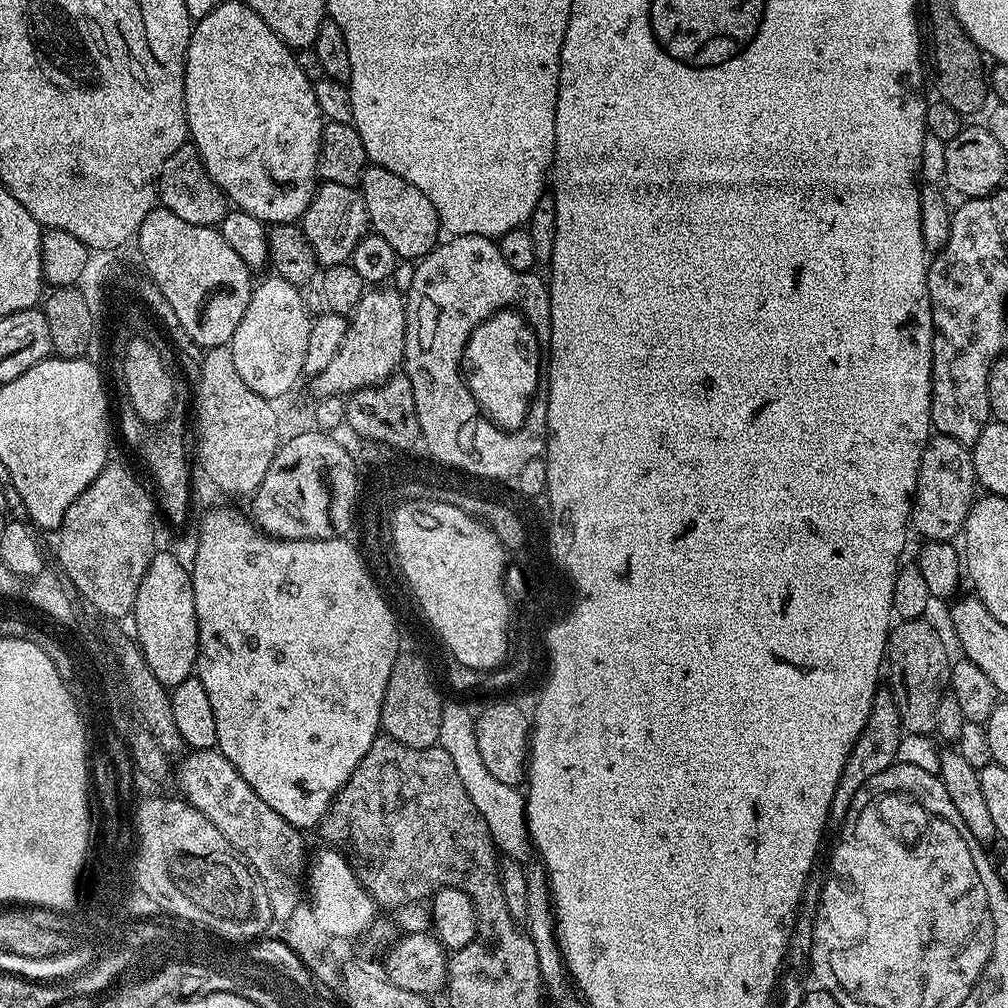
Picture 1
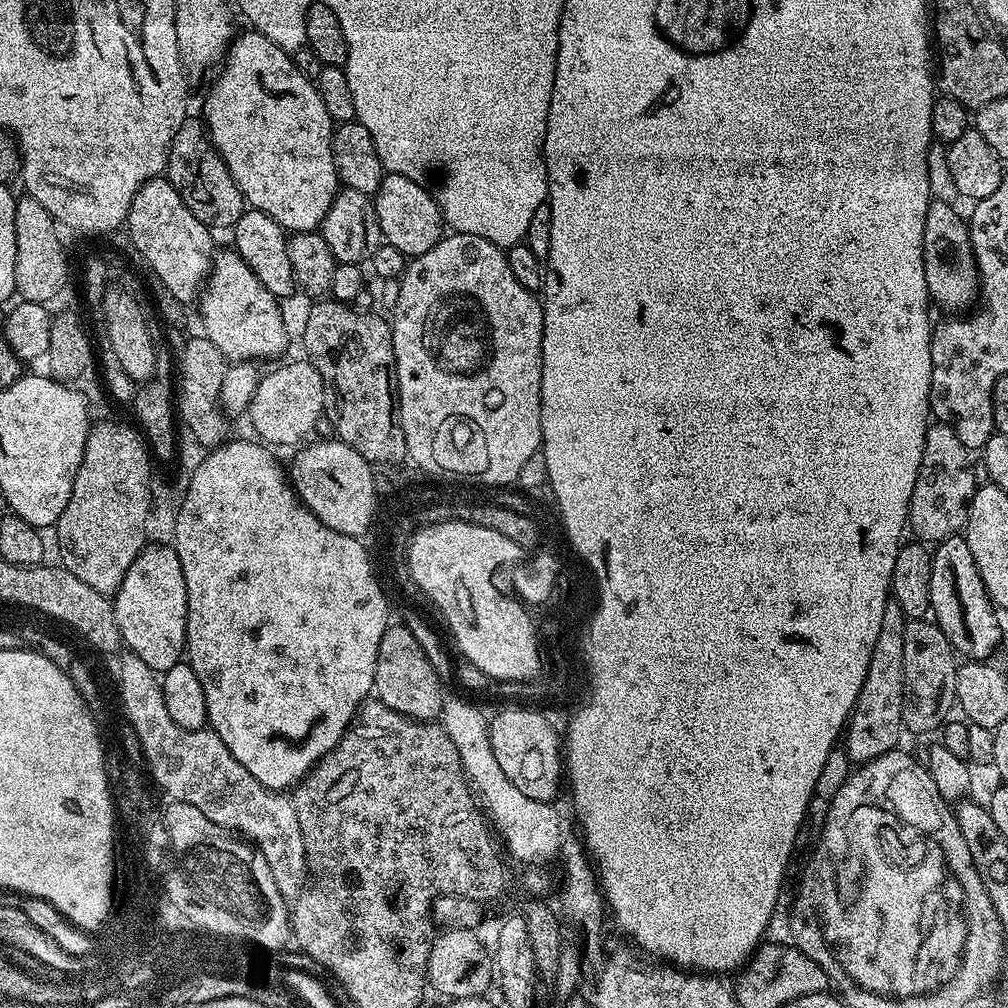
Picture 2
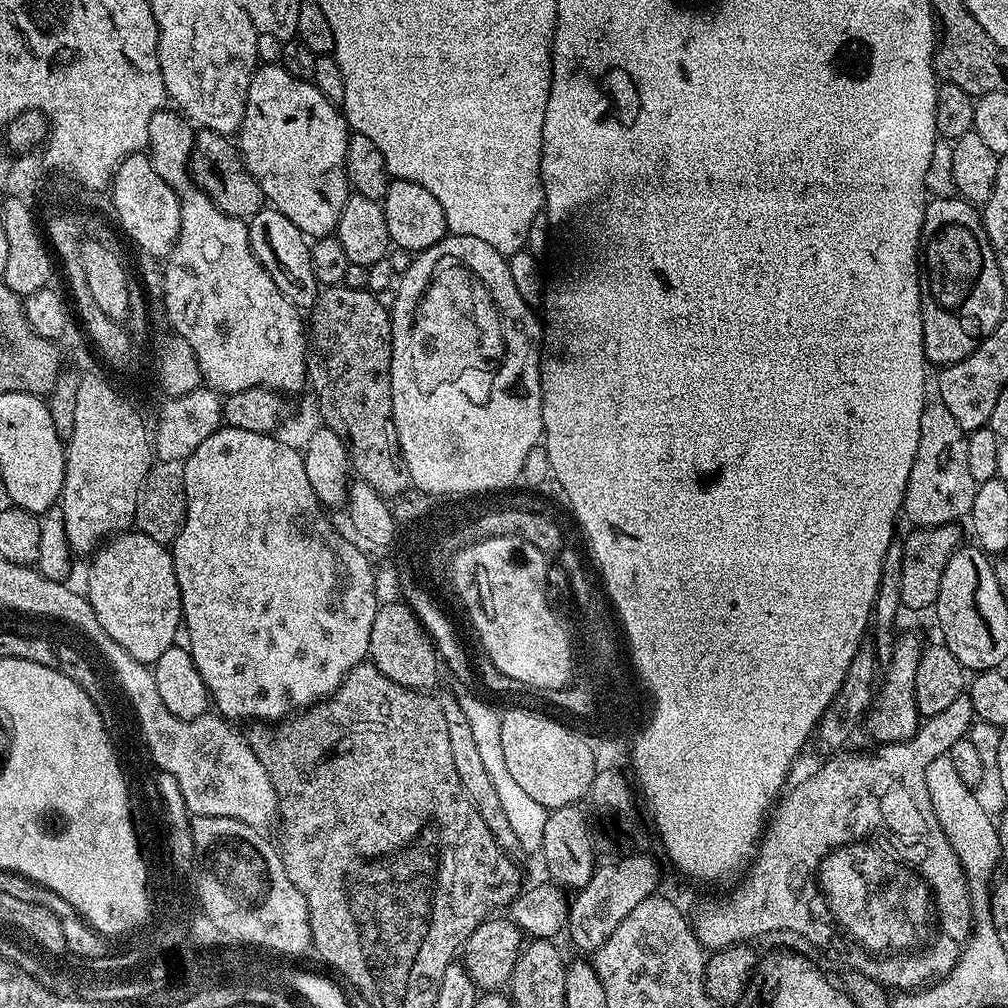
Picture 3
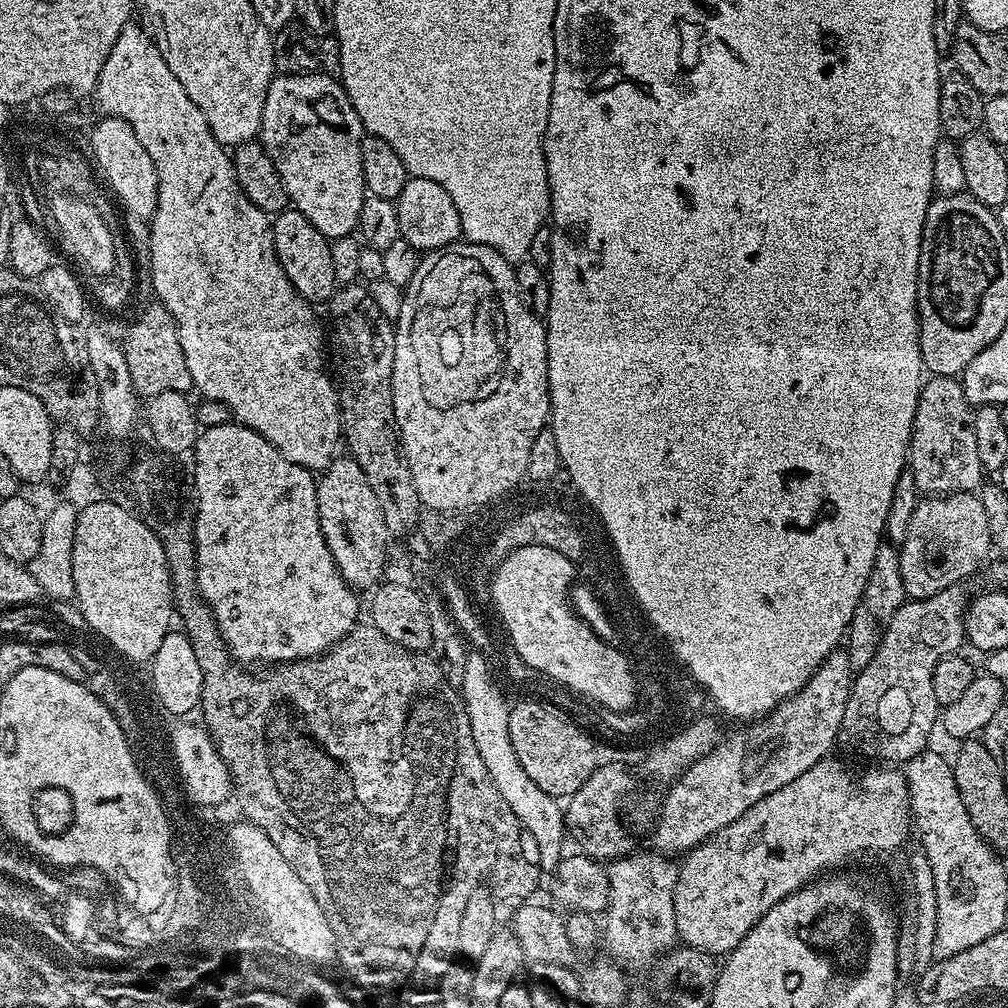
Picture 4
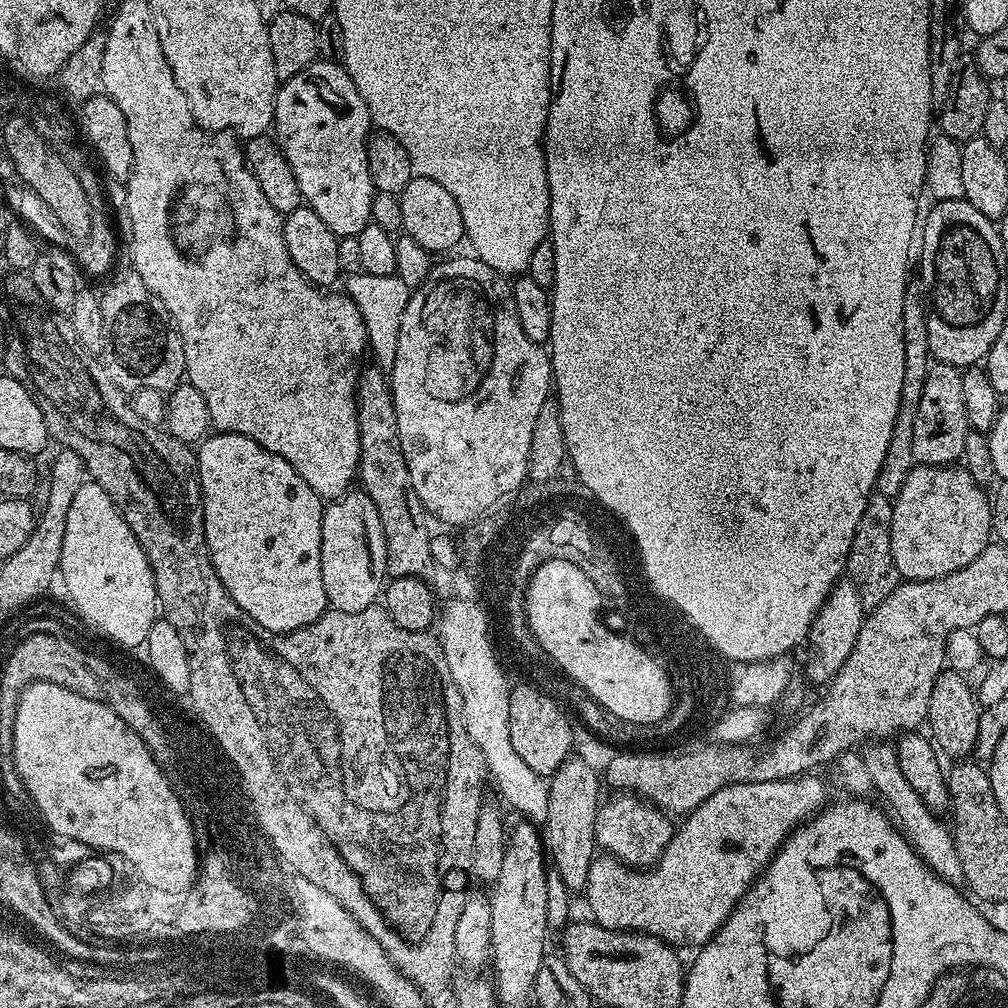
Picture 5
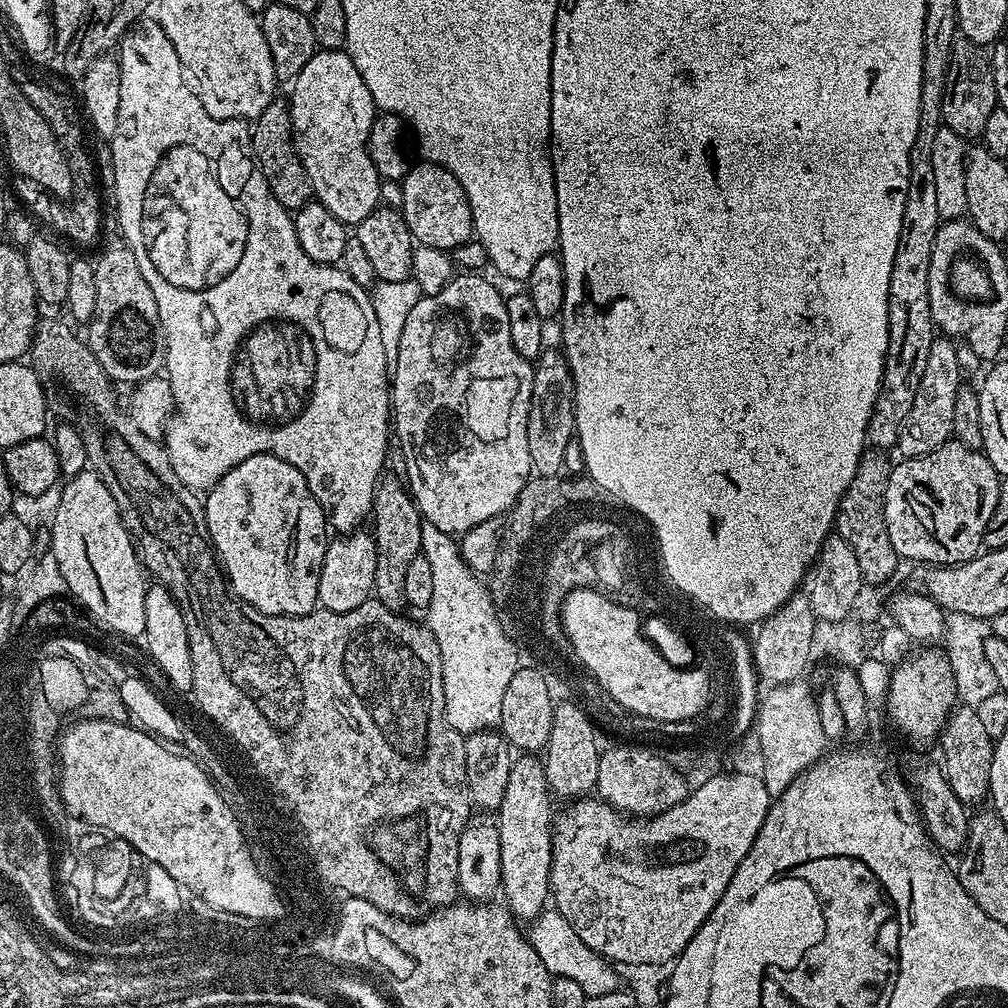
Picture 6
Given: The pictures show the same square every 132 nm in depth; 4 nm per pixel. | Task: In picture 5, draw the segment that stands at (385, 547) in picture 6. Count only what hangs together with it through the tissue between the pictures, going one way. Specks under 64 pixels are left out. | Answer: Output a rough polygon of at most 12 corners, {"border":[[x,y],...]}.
{"border":[[386,372],[359,373],[358,480],[388,576],[431,577],[433,533],[402,454]]}

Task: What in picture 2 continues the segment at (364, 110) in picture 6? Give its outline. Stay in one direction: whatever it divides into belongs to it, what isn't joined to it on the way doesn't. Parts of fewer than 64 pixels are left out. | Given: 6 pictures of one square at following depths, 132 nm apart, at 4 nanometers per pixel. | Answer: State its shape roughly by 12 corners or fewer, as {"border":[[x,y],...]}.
{"border":[[261,32],[202,119],[251,207],[317,231],[341,187],[315,83]]}

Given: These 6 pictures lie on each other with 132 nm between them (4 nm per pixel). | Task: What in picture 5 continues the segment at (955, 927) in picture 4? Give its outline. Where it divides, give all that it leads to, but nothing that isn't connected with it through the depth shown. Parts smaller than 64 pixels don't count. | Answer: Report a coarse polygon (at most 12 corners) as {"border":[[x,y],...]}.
{"border":[[878,740],[862,758],[875,793],[939,879],[963,874],[951,831]]}

